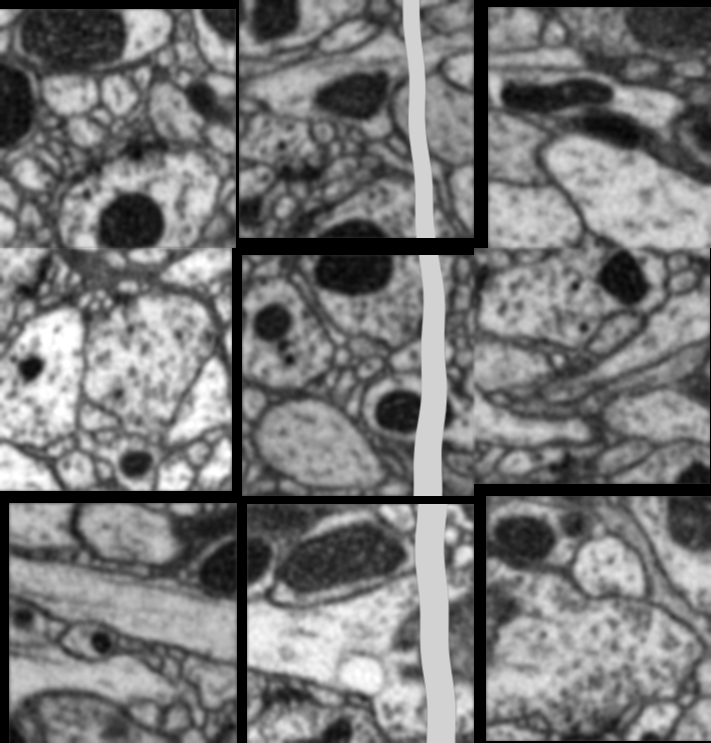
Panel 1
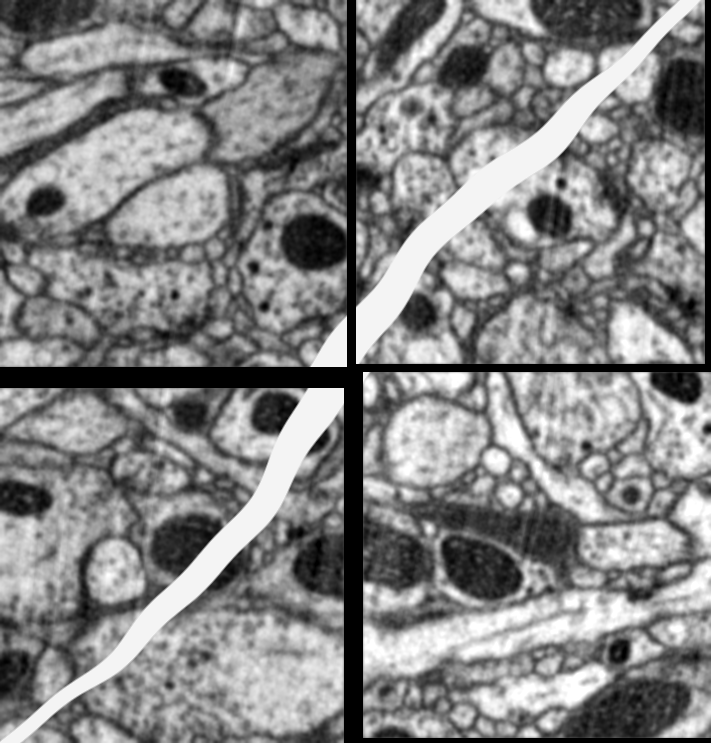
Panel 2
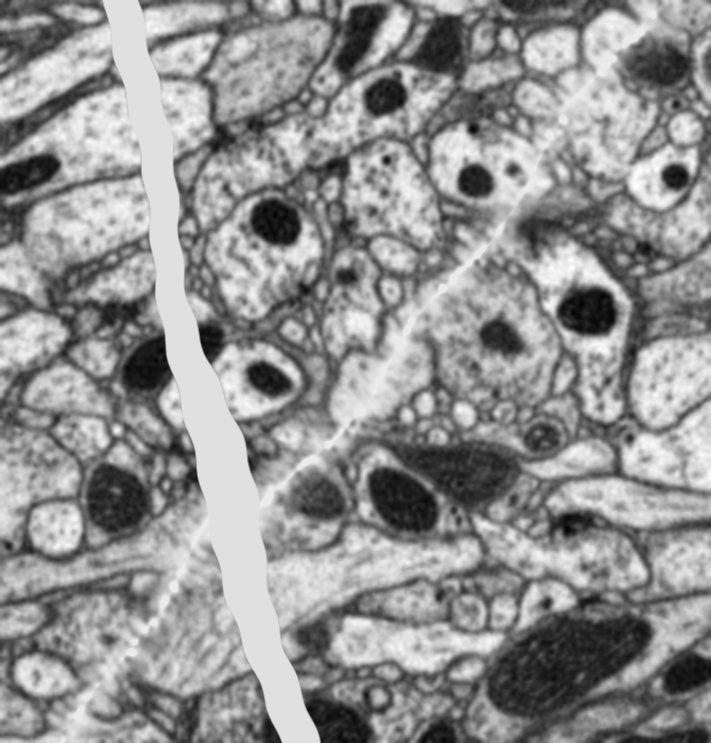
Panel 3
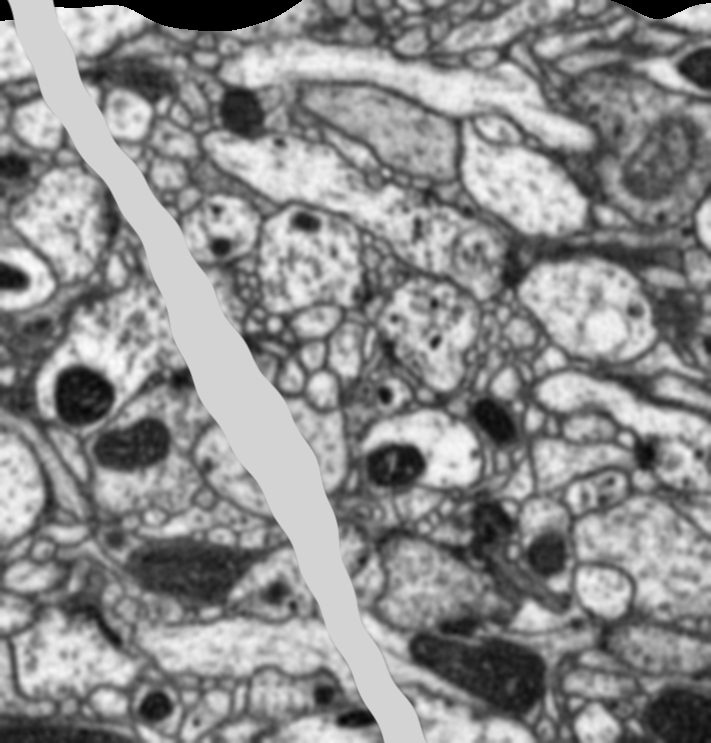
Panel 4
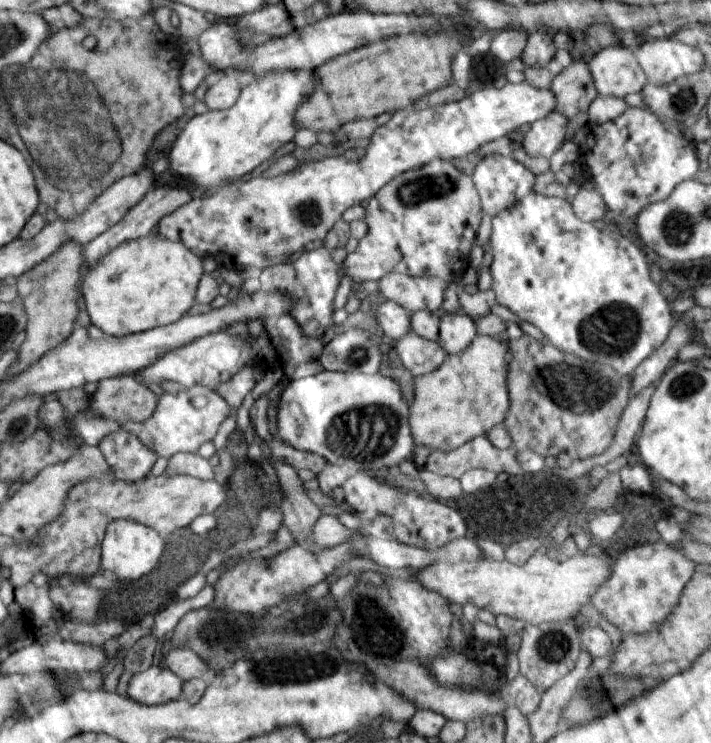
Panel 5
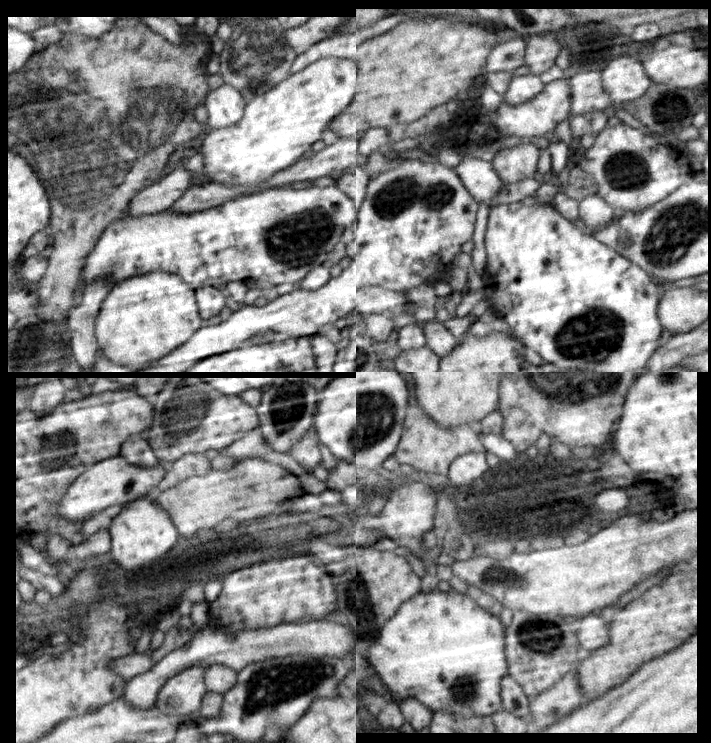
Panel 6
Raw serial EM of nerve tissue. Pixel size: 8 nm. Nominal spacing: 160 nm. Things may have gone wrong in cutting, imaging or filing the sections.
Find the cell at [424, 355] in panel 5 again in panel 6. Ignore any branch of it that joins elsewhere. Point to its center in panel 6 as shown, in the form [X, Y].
[420, 364]

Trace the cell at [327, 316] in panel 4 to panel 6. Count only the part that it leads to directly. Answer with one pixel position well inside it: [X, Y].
[369, 301]

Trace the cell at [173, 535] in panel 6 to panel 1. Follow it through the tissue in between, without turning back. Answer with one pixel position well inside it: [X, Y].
[603, 567]

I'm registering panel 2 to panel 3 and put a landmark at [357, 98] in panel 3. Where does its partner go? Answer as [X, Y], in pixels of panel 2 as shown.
[386, 114]

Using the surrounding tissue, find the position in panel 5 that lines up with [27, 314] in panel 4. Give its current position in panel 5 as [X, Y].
[680, 257]

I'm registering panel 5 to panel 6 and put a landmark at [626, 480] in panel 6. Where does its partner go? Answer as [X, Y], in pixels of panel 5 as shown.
[641, 491]

